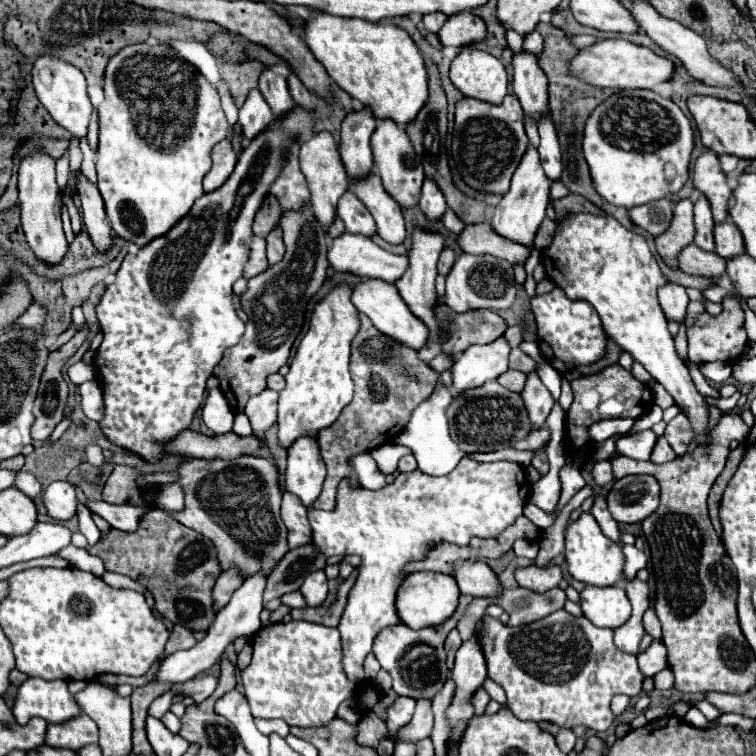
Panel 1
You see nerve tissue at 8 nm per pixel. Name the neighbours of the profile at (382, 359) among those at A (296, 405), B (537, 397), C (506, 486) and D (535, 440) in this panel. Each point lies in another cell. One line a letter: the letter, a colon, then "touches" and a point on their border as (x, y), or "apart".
A: touches (350, 376)
B: apart
C: touches (335, 494)
D: apart

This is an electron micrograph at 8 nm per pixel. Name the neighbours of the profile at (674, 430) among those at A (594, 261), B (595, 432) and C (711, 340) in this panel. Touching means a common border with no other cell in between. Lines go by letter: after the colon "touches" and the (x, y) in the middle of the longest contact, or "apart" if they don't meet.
A: touches (691, 424)
B: apart
C: apart

